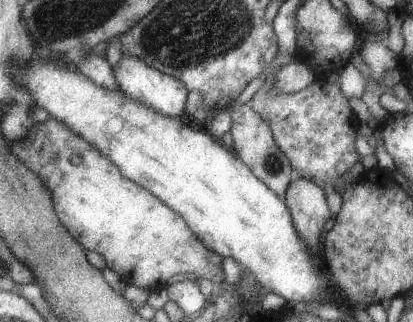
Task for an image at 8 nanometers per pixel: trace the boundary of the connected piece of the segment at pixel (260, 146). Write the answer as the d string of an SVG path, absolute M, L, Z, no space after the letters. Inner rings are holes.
M249 104L236 105L232 111L232 120L233 125L230 133L236 144L232 151L252 171L255 177L258 177L266 187L272 189L278 197L283 198L295 174L290 159L276 146L268 121L264 121Z

